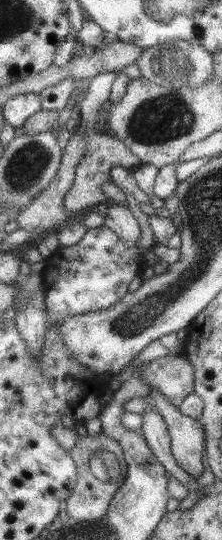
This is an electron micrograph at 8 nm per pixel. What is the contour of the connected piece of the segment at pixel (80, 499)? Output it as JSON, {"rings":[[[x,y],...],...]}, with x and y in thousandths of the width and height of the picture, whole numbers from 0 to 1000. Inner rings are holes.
{"rings":[[[351,819],[311,841],[338,857],[347,894],[315,920],[297,924],[297,950],[315,961],[333,959],[347,967],[423,965],[423,961],[450,965],[473,957],[495,926],[527,906],[405,883],[410,872],[396,872],[405,843],[351,843]]]}

